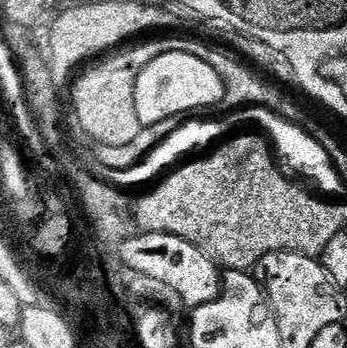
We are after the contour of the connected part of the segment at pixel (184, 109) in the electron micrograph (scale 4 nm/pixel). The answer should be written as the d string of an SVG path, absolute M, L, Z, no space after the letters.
M165 52L157 56L137 76L135 85L135 103L137 104L137 120L143 126L157 124L157 120L169 120L169 116L186 116L190 110L203 110L206 106L220 105L223 102L223 81L205 60L197 60L197 56L185 56L185 52Z

